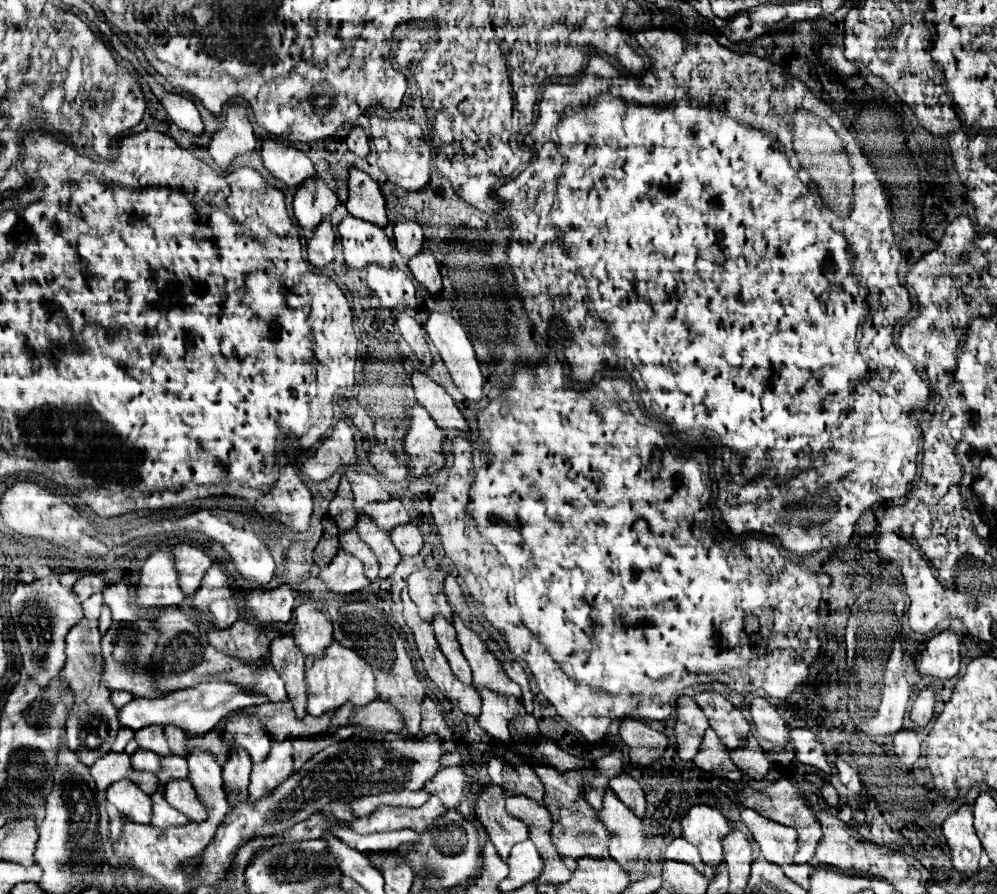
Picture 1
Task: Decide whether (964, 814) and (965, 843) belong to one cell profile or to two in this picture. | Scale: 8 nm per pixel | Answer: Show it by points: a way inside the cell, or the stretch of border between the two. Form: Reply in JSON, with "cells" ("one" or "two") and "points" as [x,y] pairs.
{"cells":"one","points":[[959,829]]}

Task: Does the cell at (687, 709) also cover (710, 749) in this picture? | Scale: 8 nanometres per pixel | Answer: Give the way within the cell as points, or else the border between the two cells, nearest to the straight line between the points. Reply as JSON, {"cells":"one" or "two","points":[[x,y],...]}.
{"cells":"two","points":[[691,764],[691,762],[694,760],[694,757],[697,755],[697,752],[699,751],[700,745],[702,744],[704,733],[710,727]]}

